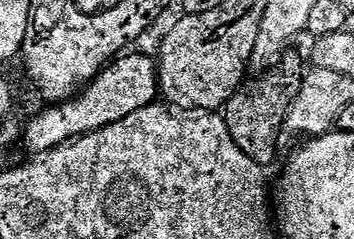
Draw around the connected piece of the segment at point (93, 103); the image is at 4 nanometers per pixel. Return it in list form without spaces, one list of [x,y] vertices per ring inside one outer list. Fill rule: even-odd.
[[[126,52],[110,61],[77,96],[45,107],[38,117],[31,118],[29,126],[23,129],[23,141],[25,137],[25,145],[30,149],[28,152],[33,155],[46,153],[111,123],[119,123],[119,119],[127,119],[127,115],[135,115],[135,111],[143,111],[143,107],[154,104],[159,97],[157,62],[145,53],[133,52]]]

